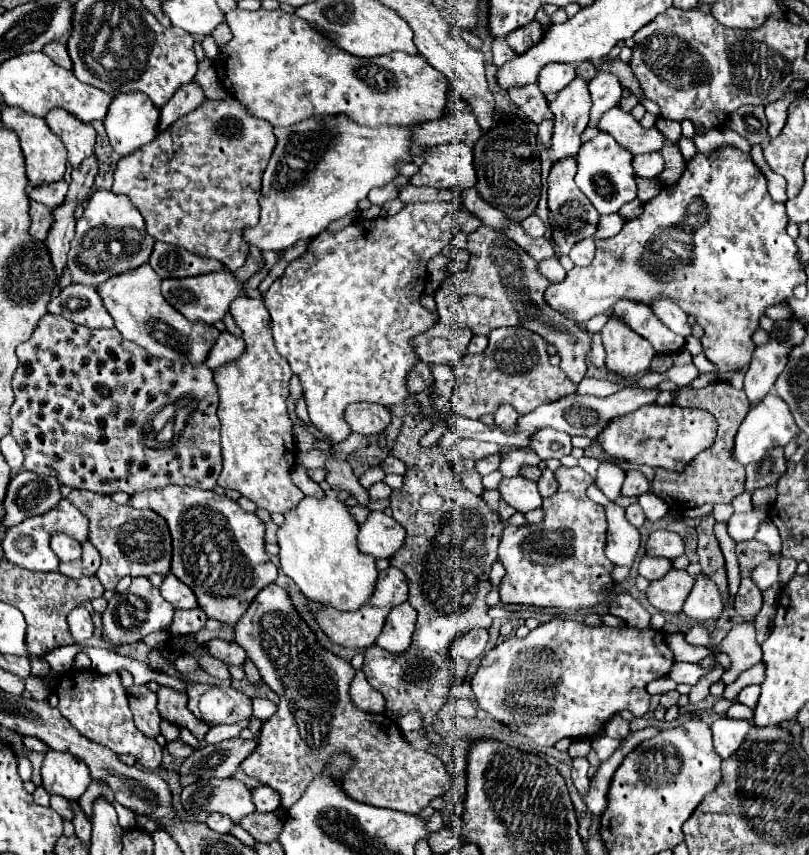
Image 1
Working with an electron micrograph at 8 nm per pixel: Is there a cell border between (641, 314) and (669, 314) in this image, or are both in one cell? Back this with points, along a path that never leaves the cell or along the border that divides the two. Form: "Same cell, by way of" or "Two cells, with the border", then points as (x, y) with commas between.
Two cells, with the border (649, 305), (652, 312), (672, 332), (683, 336), (685, 339)

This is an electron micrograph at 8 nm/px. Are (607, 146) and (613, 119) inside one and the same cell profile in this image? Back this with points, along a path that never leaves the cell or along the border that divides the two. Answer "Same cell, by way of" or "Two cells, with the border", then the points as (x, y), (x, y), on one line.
Two cells, with the border (600, 130), (603, 130), (604, 132), (607, 132), (610, 136), (613, 136), (616, 142), (619, 142), (624, 148), (627, 148), (633, 155)

